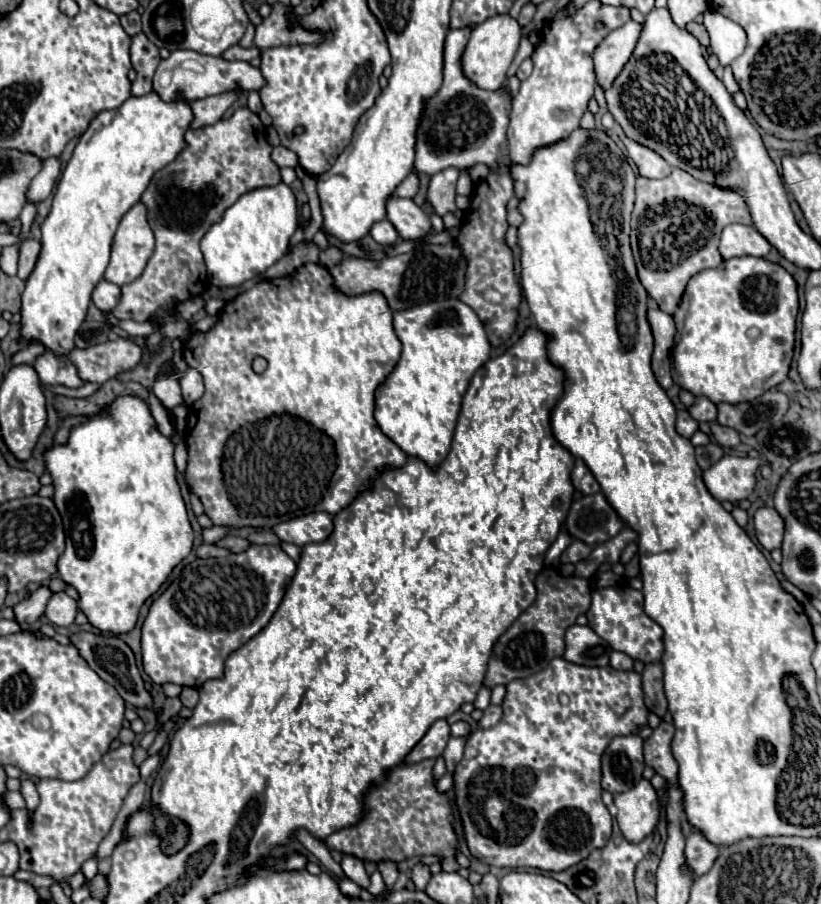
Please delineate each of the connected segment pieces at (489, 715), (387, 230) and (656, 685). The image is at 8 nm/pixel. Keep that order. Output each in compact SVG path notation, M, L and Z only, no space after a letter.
M491 704L491 706L483 712L483 718L479 720L479 726L481 726L481 728L491 728L491 726L495 726L495 724L501 720L501 716L503 716L503 708Z
M381 220L371 228L371 236L375 242L379 242L381 246L393 246L399 238L397 230L393 228L393 224L389 220Z
M647 664L643 670L643 692L647 708L663 718L667 714L667 700L663 694L663 668L661 664Z

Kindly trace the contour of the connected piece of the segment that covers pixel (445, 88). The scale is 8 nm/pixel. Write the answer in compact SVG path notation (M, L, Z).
M457 28L447 34L443 86L437 92L437 96L433 96L427 102L419 130L417 130L415 170L429 176L449 166L463 170L479 162L487 164L489 168L495 168L499 162L499 170L507 166L505 130L509 124L511 96L505 90L487 92L481 88L473 88L473 84L463 76L461 54L467 46L469 34L471 34L471 28Z

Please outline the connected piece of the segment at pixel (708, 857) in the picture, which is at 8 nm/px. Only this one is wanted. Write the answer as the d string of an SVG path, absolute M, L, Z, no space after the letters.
M693 832L687 840L685 846L685 866L691 870L693 880L697 880L699 876L707 874L717 858L719 850L713 848L713 844L709 844L699 832Z

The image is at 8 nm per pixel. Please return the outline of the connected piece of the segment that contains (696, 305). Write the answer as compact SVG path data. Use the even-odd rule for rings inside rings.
M755 256L723 260L717 268L701 270L687 284L679 308L673 316L677 335L673 348L673 382L689 390L693 396L705 396L717 402L749 402L763 392L787 380L795 346L795 318L799 312L797 282L775 262ZM749 330L757 330L755 336Z

